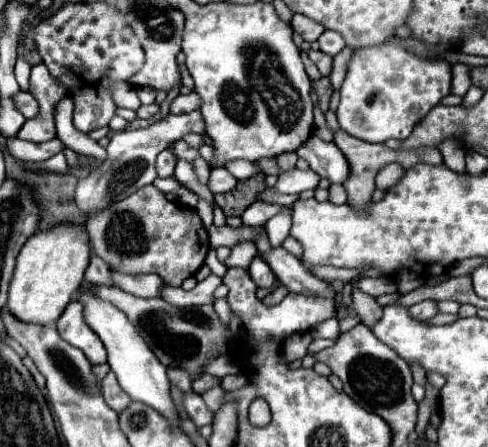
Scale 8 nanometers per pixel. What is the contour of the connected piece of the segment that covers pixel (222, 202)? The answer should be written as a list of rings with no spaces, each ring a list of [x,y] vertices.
[[[258,173],[250,179],[238,181],[236,189],[230,193],[216,195],[216,205],[224,211],[226,217],[240,217],[248,205],[252,205],[258,197],[258,193],[266,187],[266,175]]]

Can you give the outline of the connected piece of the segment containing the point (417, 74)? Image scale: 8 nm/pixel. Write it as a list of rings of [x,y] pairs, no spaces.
[[[382,43],[358,49],[348,65],[346,79],[340,87],[340,105],[336,109],[342,131],[368,143],[388,139],[406,139],[414,125],[450,93],[450,63],[418,59],[398,45]]]

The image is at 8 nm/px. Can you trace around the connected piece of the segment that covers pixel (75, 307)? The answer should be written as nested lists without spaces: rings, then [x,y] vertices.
[[[72,301],[68,305],[68,309],[60,315],[56,325],[58,325],[60,337],[64,341],[68,341],[70,345],[78,347],[92,365],[106,363],[106,349],[104,349],[102,341],[98,341],[98,337],[94,337],[94,331],[88,329],[88,325],[84,323],[80,303]]]

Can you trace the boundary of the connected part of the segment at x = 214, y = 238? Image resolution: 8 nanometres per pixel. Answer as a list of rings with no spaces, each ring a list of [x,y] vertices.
[[[228,225],[226,227],[210,227],[208,229],[208,241],[210,241],[210,247],[216,249],[220,245],[226,245],[226,247],[232,247],[236,245],[238,241],[242,239],[250,239],[254,241],[254,237],[262,231],[262,227],[240,227],[240,229],[230,229]]]

